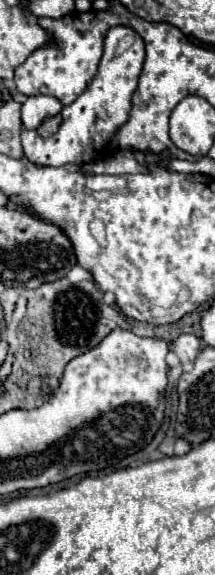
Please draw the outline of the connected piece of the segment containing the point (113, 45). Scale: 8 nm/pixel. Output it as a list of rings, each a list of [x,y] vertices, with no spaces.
[[[114,26],[106,34],[104,56],[100,60],[96,76],[72,104],[62,108],[62,126],[56,134],[42,138],[36,130],[24,130],[20,134],[24,156],[30,162],[42,166],[64,164],[88,164],[110,154],[110,142],[120,126],[128,122],[132,108],[132,94],[138,88],[138,78],[144,64],[144,40],[126,26]]]

